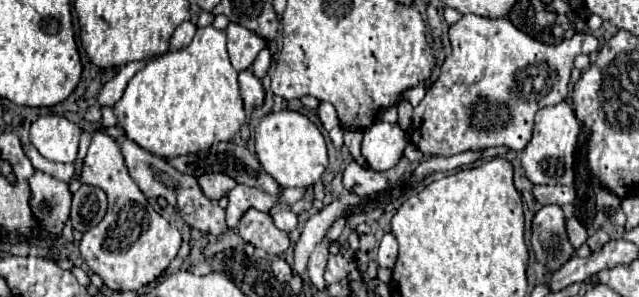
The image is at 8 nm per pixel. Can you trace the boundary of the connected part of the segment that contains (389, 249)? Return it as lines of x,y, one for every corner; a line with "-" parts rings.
388,232
384,234
382,242
380,242
380,248
378,248
378,266
386,266
386,268
392,268
394,262
396,262
396,256
398,256
398,240

